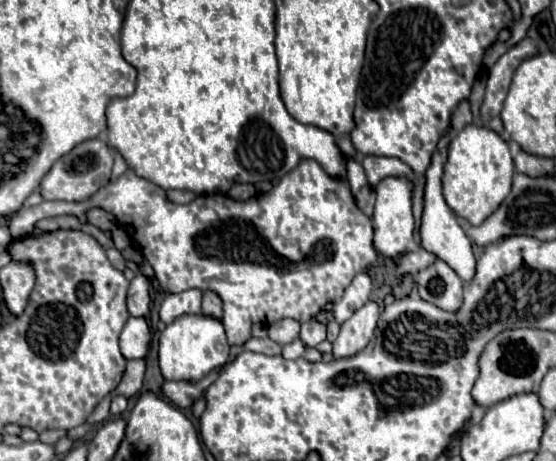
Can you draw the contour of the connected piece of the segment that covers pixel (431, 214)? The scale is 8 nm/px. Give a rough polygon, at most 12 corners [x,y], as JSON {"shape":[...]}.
{"shape":[[449,135],[427,169],[421,247],[463,281],[475,255],[441,193]]}

